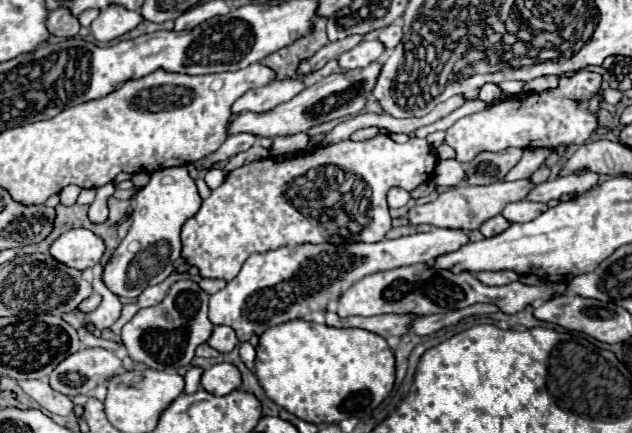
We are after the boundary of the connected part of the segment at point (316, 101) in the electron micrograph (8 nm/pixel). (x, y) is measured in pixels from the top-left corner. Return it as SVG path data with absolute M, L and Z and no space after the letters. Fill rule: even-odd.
M374 61L364 69L352 69L352 71L342 71L336 75L328 75L324 77L320 83L306 87L300 95L296 95L296 99L290 99L288 103L280 103L278 107L264 111L264 113L240 113L234 117L234 121L230 123L228 131L230 133L240 133L240 131L248 131L260 137L278 137L278 135L296 135L300 131L308 131L314 125L332 121L332 119L340 119L340 117L350 117L350 115L358 115L368 97L372 97L372 89L376 85L376 79L380 75L380 63Z

